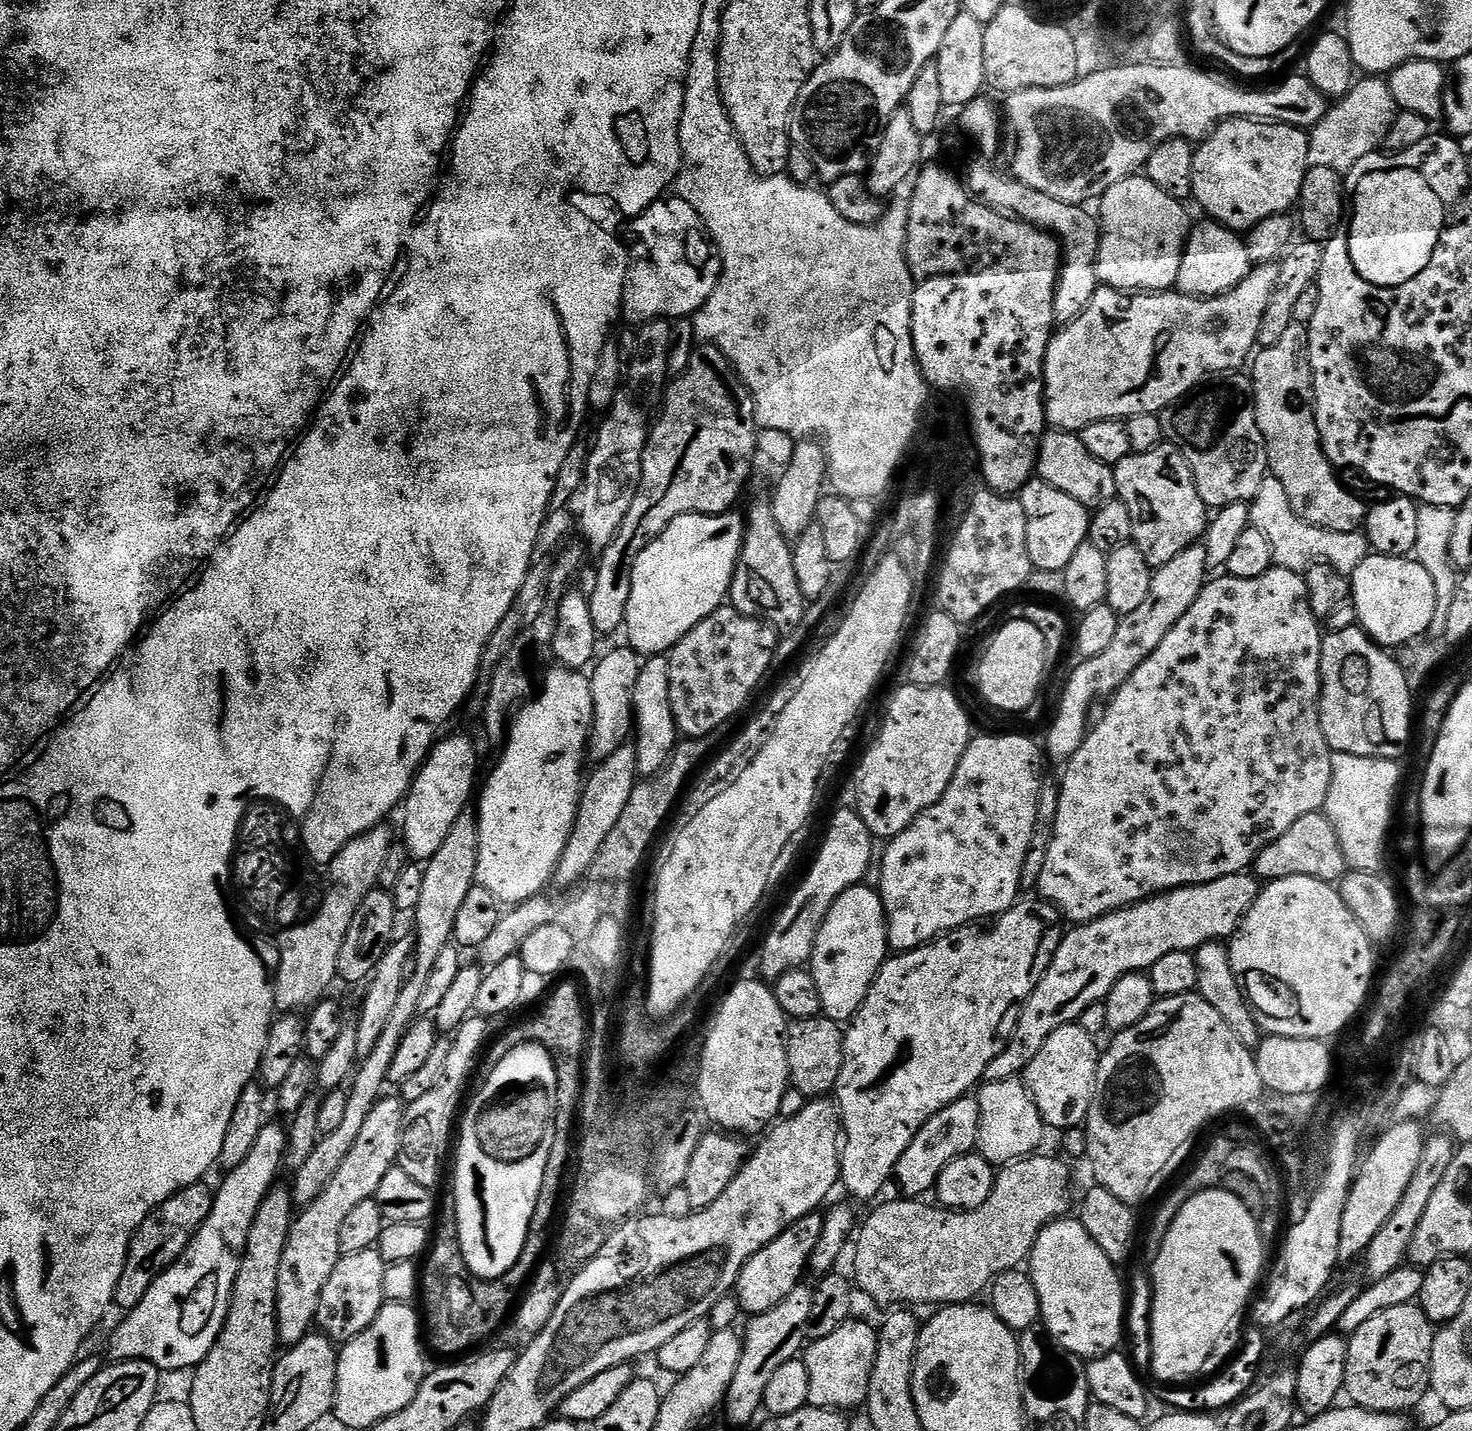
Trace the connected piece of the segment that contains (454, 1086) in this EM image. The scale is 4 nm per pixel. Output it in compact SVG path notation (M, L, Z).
M475 1014L469 1016L466 1022L462 1022L462 1026L451 1037L450 1055L446 1058L446 1066L442 1066L438 1082L434 1082L434 1086L430 1086L430 1090L426 1090L422 1098L411 1101L405 1107L398 1167L406 1170L406 1174L410 1174L410 1178L414 1178L414 1182L419 1182L421 1186L435 1189L440 1180L440 1167L444 1164L444 1155L447 1154L448 1147L449 1152L453 1147L454 1129L466 1100L464 1091L468 1088L468 1075L471 1074L472 1067L476 1064L476 1055L488 1036L488 1024L489 1021L485 1017Z

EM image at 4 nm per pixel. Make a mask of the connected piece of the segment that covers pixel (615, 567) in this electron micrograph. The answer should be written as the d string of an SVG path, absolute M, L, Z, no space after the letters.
M701 343L693 347L690 366L686 366L686 370L667 385L662 399L664 409L651 425L644 457L641 460L640 488L616 537L598 556L600 565L596 568L596 585L593 586L592 592L587 593L594 630L601 637L624 628L626 606L630 602L632 567L638 554L642 554L642 550L646 550L650 542L659 538L666 530L666 526L674 522L674 518L686 514L717 516L723 512L733 511L737 507L736 499L739 498L740 491L743 490L744 483L752 472L752 459L755 461L758 456L756 403L748 393L748 387L740 381L740 375L736 373L726 354L722 354L722 350L718 350L715 344Z

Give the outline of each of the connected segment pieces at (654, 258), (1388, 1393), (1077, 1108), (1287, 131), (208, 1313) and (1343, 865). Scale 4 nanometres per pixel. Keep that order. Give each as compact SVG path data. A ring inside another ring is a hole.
M668 194L661 199L654 201L641 216L635 217L634 225L635 224L637 244L634 245L633 248L630 248L630 263L628 266L628 273L626 274L626 282L624 283L624 302L622 305L623 319L628 319L629 322L627 323L629 325L640 326L645 322L654 320L669 320L675 322L681 318L694 317L697 310L708 301L710 294L714 294L714 290L720 281L720 269L722 267L720 254L717 252L716 246L712 242L712 237L709 236L708 231L704 228L702 218L698 218L698 210L694 210L694 206L690 206L690 202L686 202L680 196Z
M1415 1303L1394 1306L1394 1310L1382 1310L1382 1314L1374 1314L1374 1318L1358 1326L1358 1330L1348 1340L1344 1392L1352 1399L1349 1401L1355 1407L1369 1408L1371 1412L1404 1414L1415 1409L1419 1399L1430 1389L1430 1358L1435 1337L1434 1325Z
M1079 1023L1067 1024L1054 1030L1054 1034L1042 1042L1042 1050L1038 1050L1034 1062L1023 1072L1026 1090L1034 1098L1034 1106L1038 1106L1038 1114L1042 1114L1049 1129L1079 1128L1087 1121L1100 1065L1101 1049L1096 1048L1096 1044L1097 1037L1080 1028Z
M1234 116L1230 120L1221 120L1211 132L1208 133L1206 139L1196 148L1196 157L1194 158L1194 186L1192 187L1192 195L1195 203L1200 203L1206 211L1209 212L1211 219L1217 224L1223 224L1225 228L1231 228L1237 234L1248 233L1258 222L1262 222L1262 218L1270 218L1279 212L1287 213L1289 210L1297 207L1300 199L1300 191L1302 190L1302 182L1306 178L1309 170L1308 163L1308 141L1309 133L1302 128L1295 128L1289 124L1278 124L1275 122L1265 122L1255 118L1245 118L1242 116Z
M272 1122L265 1123L262 1134L254 1141L254 1150L250 1150L246 1160L237 1169L229 1171L221 1182L220 1189L215 1189L212 1197L210 1218L202 1222L202 1226L194 1234L194 1238L186 1246L186 1250L170 1265L146 1290L146 1298L138 1302L125 1315L124 1321L106 1343L106 1351L112 1355L113 1361L145 1360L161 1372L195 1368L210 1354L222 1326L226 1322L230 1294L234 1286L234 1278L240 1269L240 1259L246 1250L246 1238L250 1234L250 1226L254 1222L254 1214L258 1214L258 1206L262 1206L262 1198L277 1183L276 1175L282 1172L286 1132L283 1127Z
M1323 811L1306 814L1306 818L1298 818L1298 822L1294 822L1294 826L1290 826L1290 830L1282 834L1282 838L1274 838L1274 842L1270 842L1260 851L1254 865L1255 875L1264 882L1305 876L1335 885L1347 871L1349 866L1342 854L1338 834L1334 834L1334 826L1330 826Z

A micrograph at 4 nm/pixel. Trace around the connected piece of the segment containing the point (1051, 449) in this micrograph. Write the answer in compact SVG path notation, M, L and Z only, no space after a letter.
M1060 429L1047 431L1041 440L1036 472L1039 479L1050 482L1058 490L1070 494L1089 510L1107 504L1109 500L1117 499L1118 496L1113 465L1104 464L1098 458L1094 458L1077 433Z

